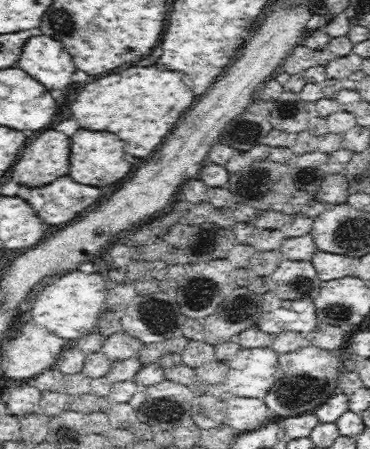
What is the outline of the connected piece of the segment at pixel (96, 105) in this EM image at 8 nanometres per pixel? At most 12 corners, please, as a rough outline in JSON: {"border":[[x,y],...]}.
{"border":[[131,67],[71,109],[83,129],[155,151],[193,103],[181,71]]}

